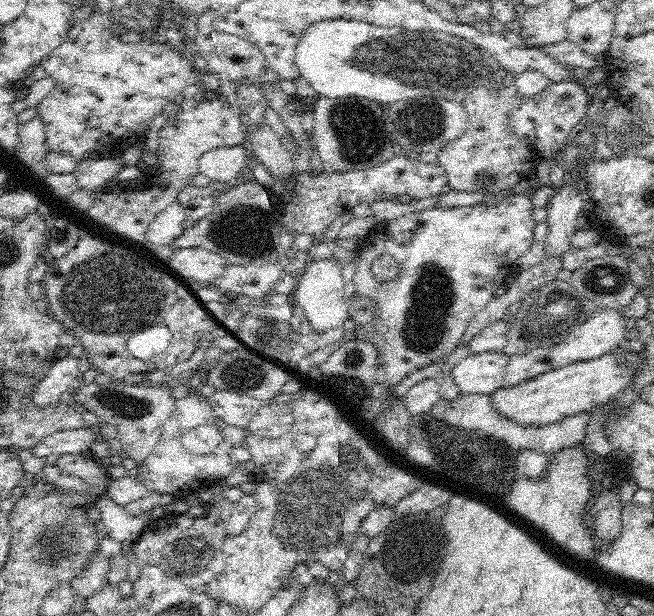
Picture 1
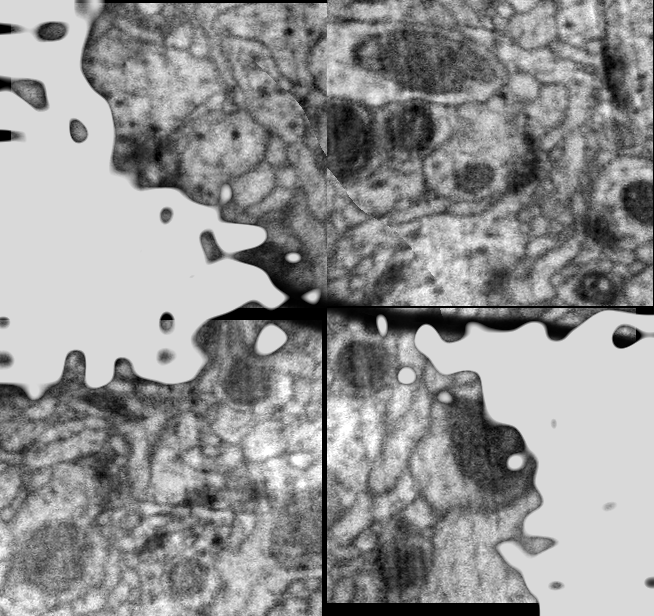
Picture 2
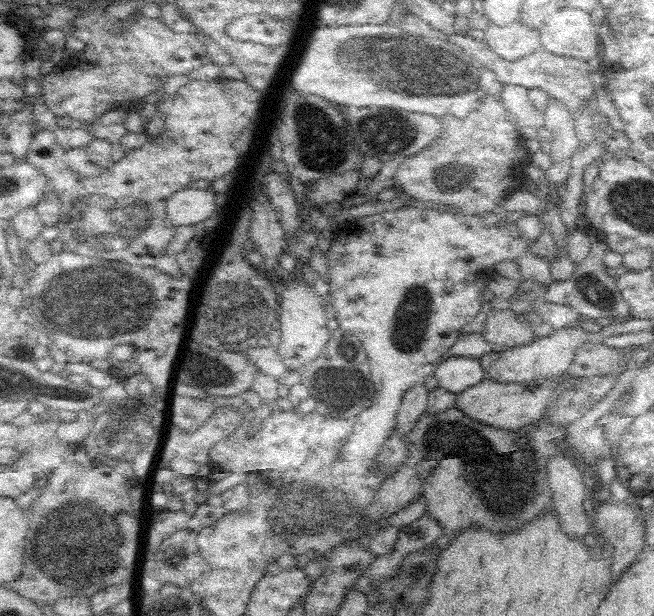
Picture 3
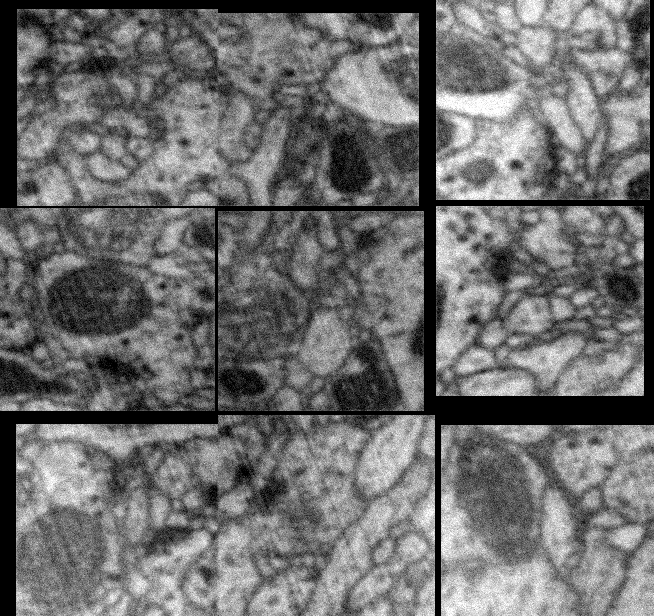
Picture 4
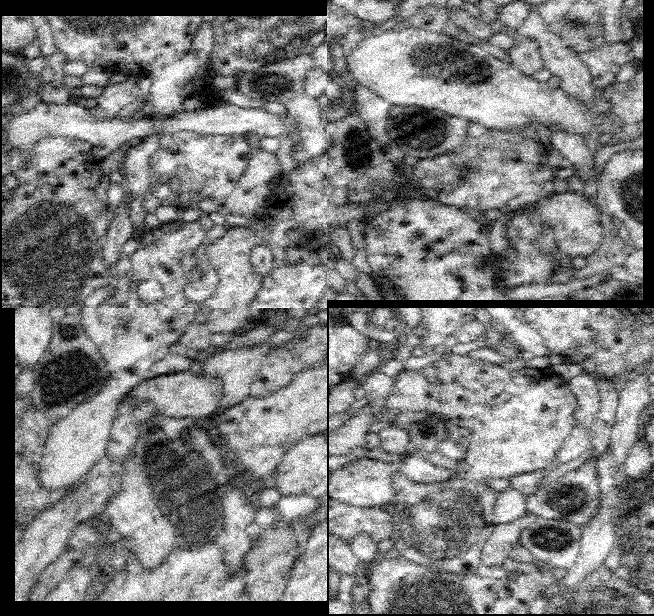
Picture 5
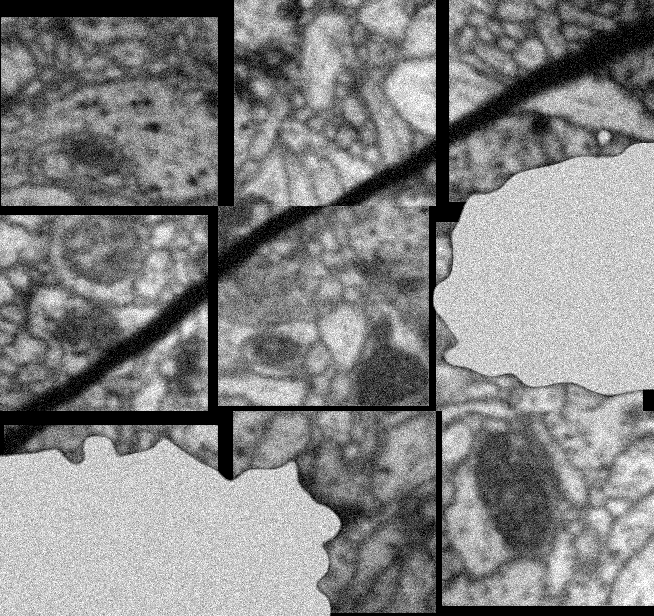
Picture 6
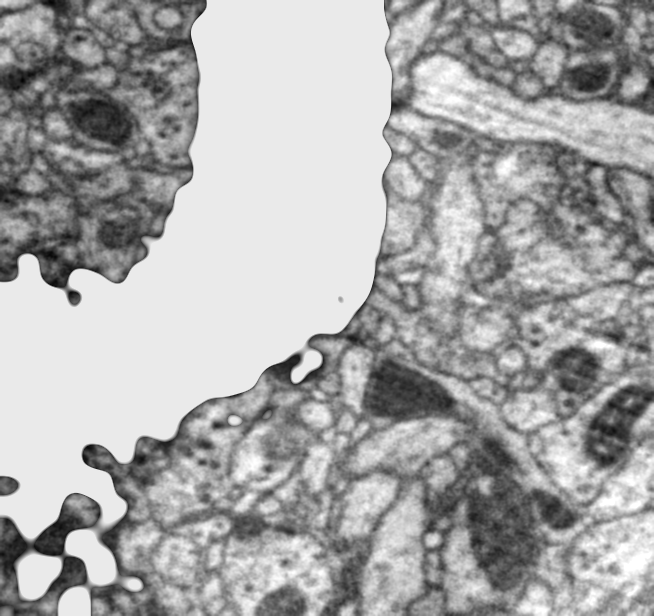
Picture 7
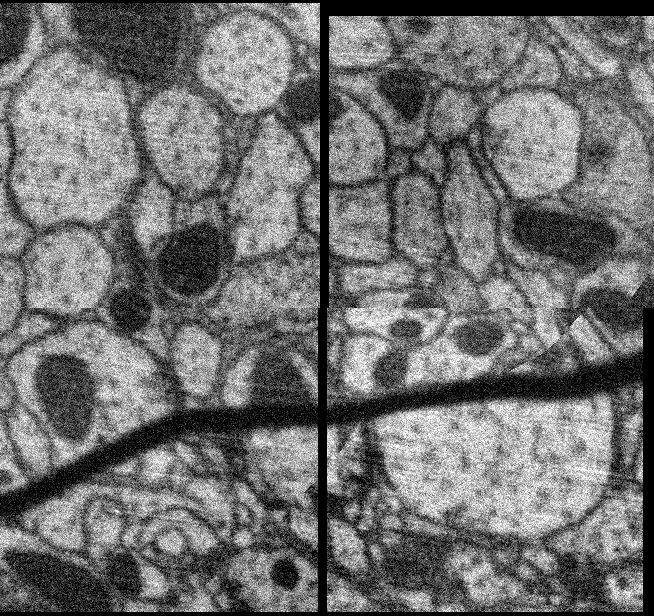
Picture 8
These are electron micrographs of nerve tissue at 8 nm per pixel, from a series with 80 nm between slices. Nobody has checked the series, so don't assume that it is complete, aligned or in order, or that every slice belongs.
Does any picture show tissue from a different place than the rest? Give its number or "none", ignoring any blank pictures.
8

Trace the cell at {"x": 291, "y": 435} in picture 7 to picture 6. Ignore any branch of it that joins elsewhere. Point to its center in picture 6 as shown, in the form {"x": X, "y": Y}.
{"x": 288, "y": 435}

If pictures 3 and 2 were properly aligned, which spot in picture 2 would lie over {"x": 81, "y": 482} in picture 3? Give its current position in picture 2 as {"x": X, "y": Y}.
{"x": 62, "y": 493}

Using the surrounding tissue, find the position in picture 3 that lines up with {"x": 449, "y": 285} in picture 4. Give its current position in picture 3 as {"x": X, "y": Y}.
{"x": 429, "y": 300}

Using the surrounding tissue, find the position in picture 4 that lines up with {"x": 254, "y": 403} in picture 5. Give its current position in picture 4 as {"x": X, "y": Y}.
{"x": 572, "y": 433}

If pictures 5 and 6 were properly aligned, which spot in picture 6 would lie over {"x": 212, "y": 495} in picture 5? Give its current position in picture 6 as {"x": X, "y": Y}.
{"x": 542, "y": 494}

